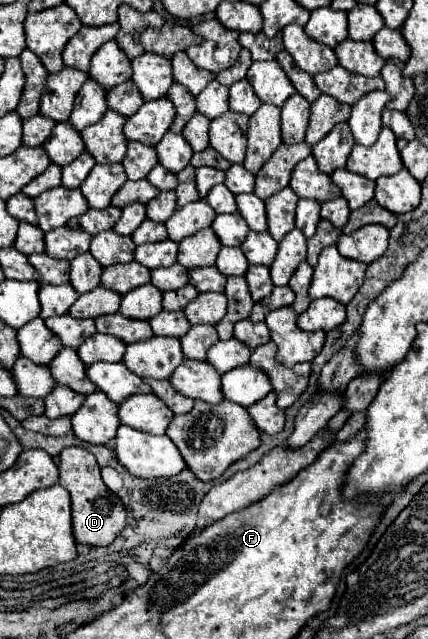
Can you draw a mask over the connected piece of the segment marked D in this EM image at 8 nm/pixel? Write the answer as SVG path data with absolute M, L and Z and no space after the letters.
M65 447L59 455L59 483L71 495L73 533L75 533L77 543L87 543L95 547L113 543L113 539L127 525L127 513L119 497L105 487L95 457L83 447Z

